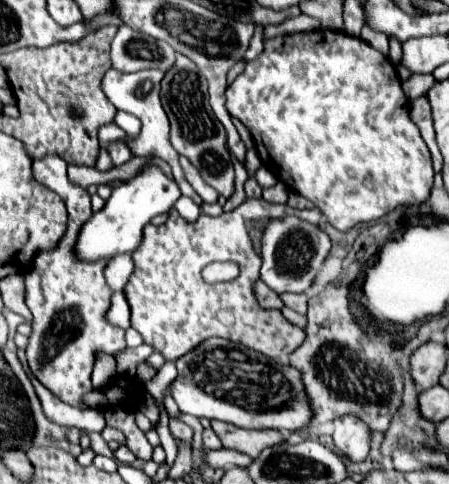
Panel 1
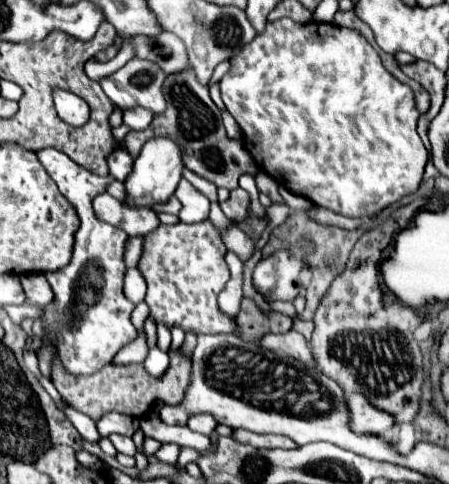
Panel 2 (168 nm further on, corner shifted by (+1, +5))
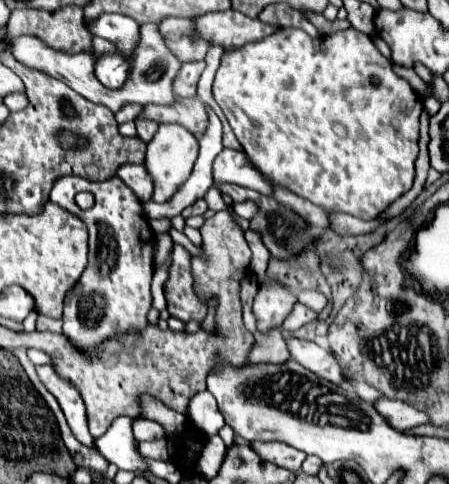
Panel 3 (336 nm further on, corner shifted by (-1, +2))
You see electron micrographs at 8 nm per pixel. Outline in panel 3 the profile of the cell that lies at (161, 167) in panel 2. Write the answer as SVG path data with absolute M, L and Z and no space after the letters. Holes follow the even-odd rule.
M160 124L152 142L148 142L146 152L146 168L154 180L154 202L166 202L178 190L178 186L190 176L192 166L198 158L198 140L196 136L184 128L182 124Z

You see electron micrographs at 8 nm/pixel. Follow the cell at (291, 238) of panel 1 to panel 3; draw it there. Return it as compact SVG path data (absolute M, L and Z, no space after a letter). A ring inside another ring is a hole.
M266 280L266 284L260 286L254 298L254 308L252 308L256 316L258 332L266 334L272 328L280 328L284 318L294 308L294 304L296 304L296 296L290 288L274 280Z

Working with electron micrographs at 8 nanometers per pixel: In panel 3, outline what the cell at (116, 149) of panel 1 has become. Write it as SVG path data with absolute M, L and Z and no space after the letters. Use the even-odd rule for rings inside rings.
M124 164L118 170L118 176L134 190L140 202L148 202L152 198L152 178L148 178L148 170L142 164Z

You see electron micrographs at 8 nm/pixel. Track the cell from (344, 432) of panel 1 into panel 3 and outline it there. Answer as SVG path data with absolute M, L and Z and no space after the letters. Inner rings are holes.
M382 398L376 402L376 410L384 416L384 420L400 430L400 432L406 432L410 428L416 428L416 426L422 426L422 424L430 424L430 418L428 414L422 414L422 410L414 408L412 404L408 402L400 402L400 400L388 400L388 398Z

